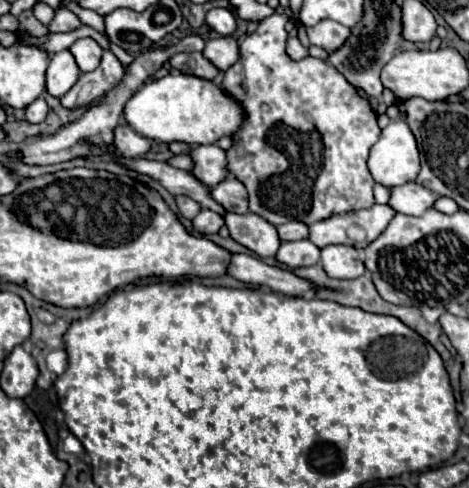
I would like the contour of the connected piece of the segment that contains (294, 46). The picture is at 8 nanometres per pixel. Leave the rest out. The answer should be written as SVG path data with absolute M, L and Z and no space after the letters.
M287 38L287 54L293 60L301 60L307 56L307 48L303 48L303 44L299 42L299 38Z

